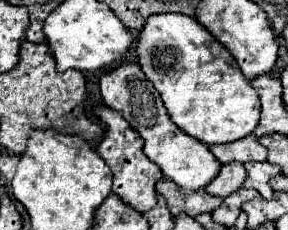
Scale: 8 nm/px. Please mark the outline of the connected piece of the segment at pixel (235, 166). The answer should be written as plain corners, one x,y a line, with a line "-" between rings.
231,162
231,164
223,164
221,166
221,172
217,174
217,178
213,182
209,182
205,186
205,190
213,196
221,196
221,198
227,198
229,194
233,194
235,190
239,190
245,182
247,174
245,174
245,168
243,164
239,162

